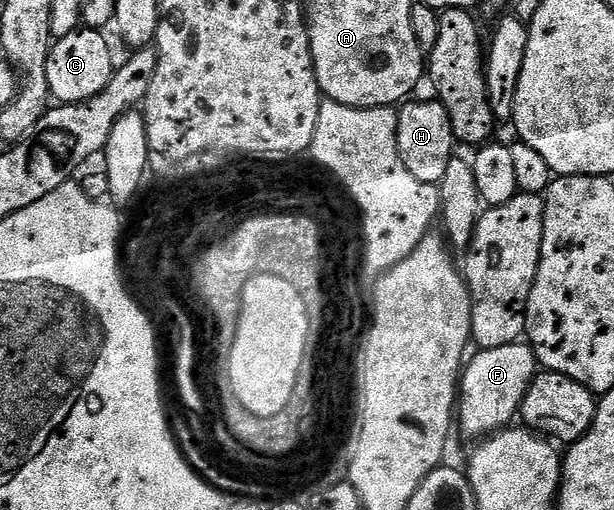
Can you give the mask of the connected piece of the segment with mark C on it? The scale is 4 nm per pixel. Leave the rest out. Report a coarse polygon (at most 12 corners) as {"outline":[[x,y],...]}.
{"outline":[[79,27],[48,50],[53,102],[94,99],[114,72],[99,29]]}

